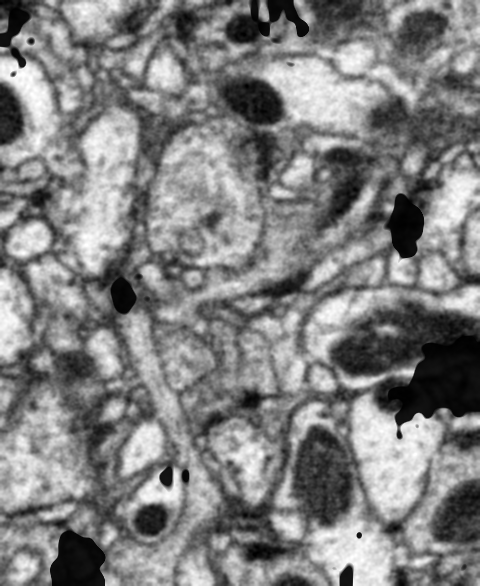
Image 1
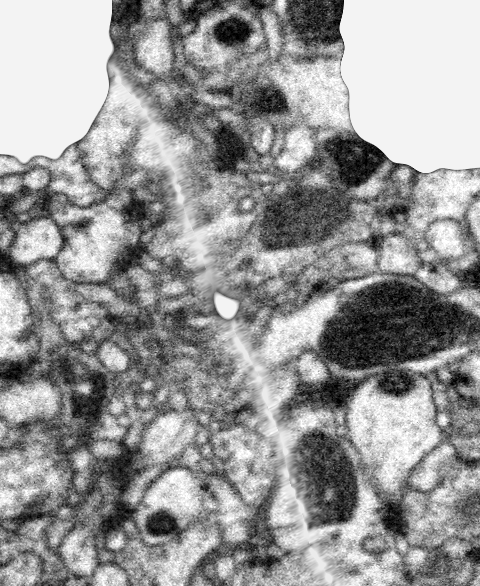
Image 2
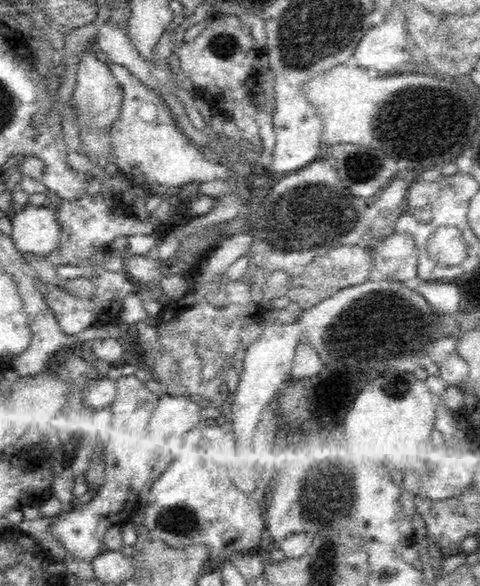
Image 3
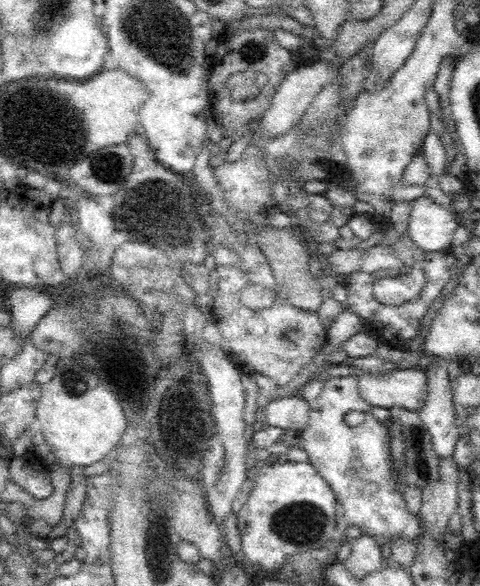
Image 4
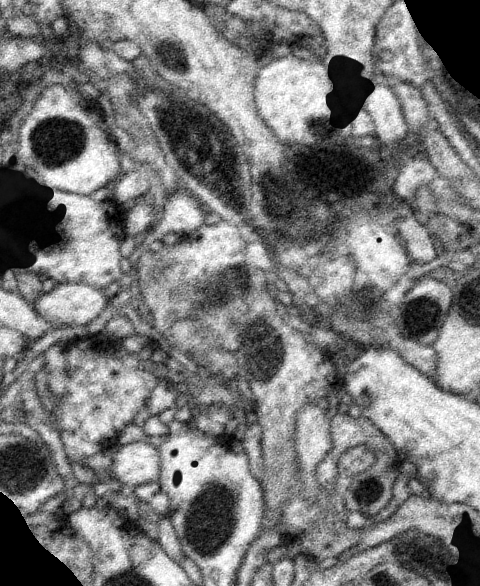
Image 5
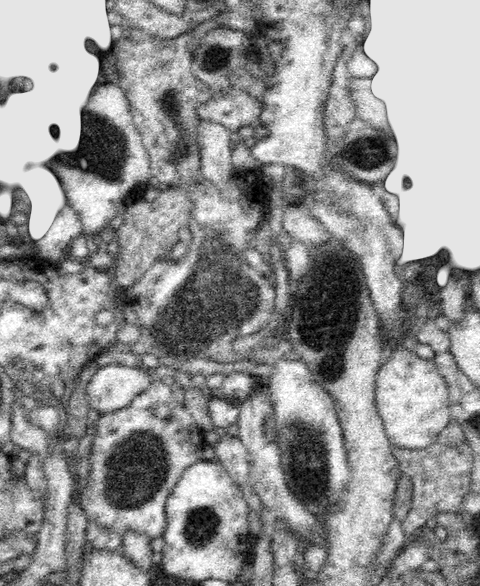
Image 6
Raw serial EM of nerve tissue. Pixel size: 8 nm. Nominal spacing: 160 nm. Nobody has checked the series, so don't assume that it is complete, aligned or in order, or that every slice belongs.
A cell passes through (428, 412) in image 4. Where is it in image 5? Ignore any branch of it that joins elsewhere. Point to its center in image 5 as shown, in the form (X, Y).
(4, 308)

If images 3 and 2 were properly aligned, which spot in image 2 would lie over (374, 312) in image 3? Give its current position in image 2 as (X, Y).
(377, 306)

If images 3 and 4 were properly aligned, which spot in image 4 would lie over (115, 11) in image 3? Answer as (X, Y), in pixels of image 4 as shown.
(358, 11)

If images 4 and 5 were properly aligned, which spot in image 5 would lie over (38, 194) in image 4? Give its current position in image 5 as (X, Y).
(460, 254)

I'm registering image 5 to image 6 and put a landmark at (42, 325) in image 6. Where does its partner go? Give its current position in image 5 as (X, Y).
(67, 396)

